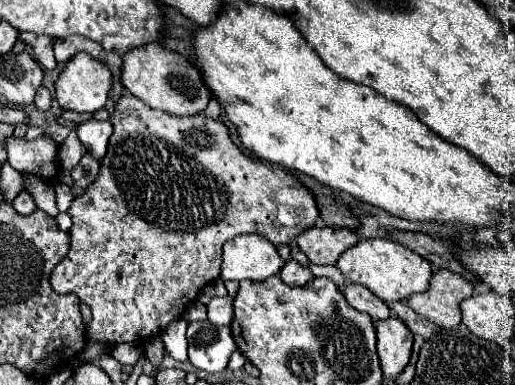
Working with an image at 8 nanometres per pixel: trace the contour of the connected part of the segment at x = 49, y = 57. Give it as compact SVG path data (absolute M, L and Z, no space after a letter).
M23 32L19 38L29 46L29 50L33 52L33 56L39 60L39 64L43 68L53 70L57 66L55 58L53 58L53 38L39 36L39 34L33 34L33 32Z

